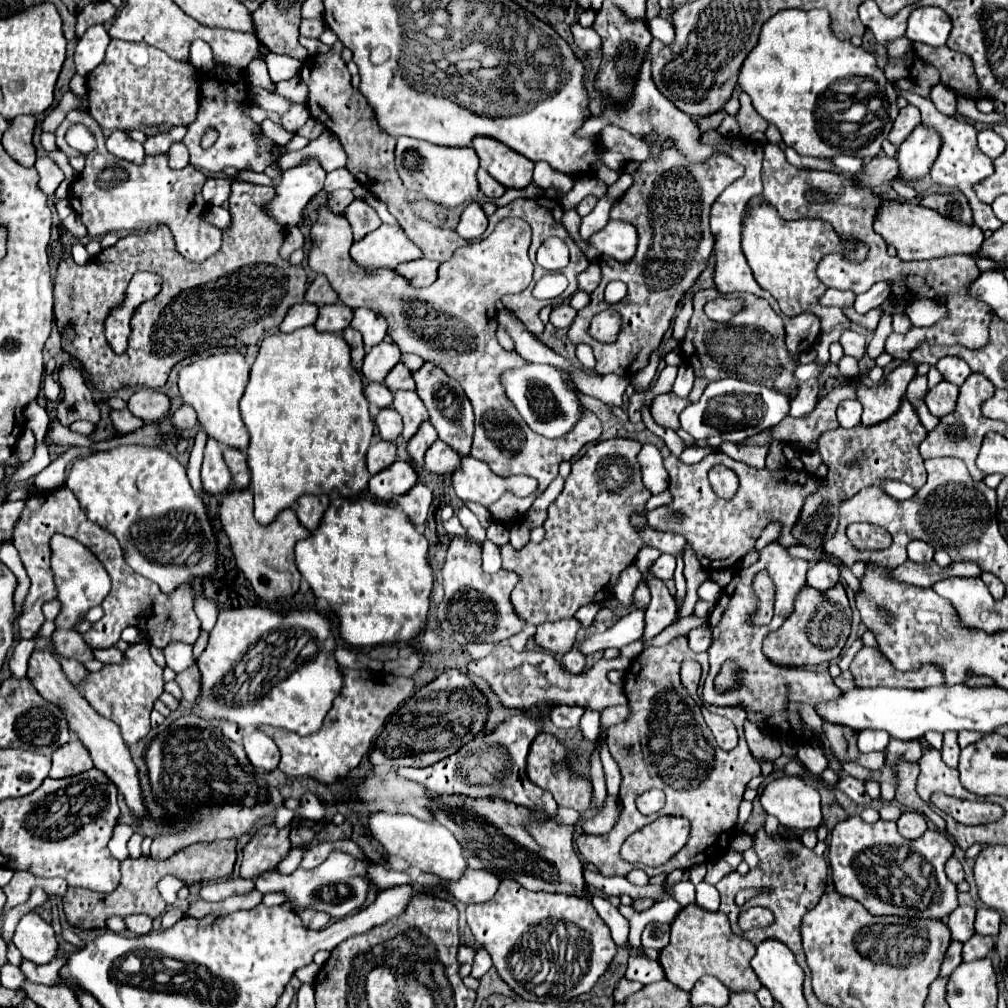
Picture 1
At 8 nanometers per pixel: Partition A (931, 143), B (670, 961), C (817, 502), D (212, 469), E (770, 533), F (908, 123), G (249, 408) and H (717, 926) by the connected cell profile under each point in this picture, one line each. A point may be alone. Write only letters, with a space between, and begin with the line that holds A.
A
B H
C
D
E
F
G

